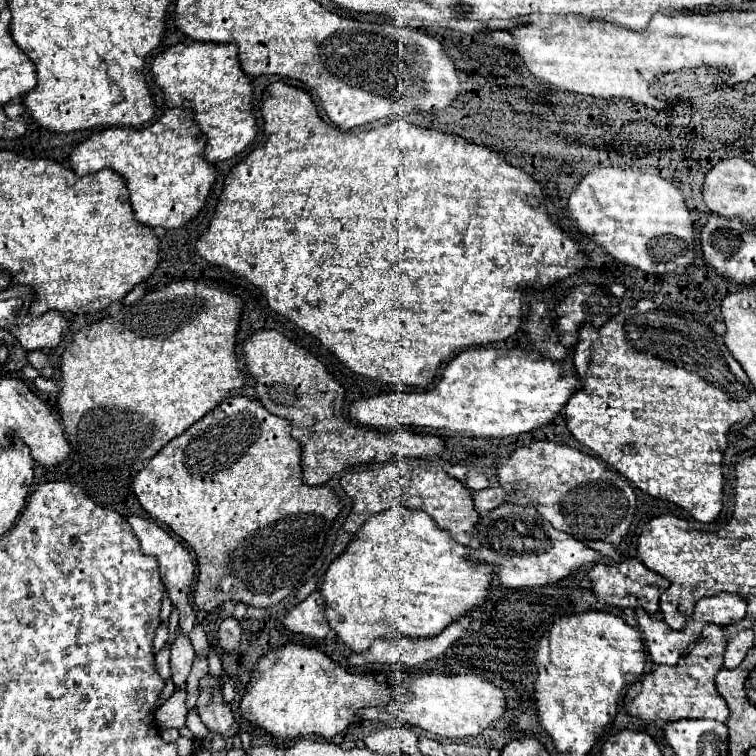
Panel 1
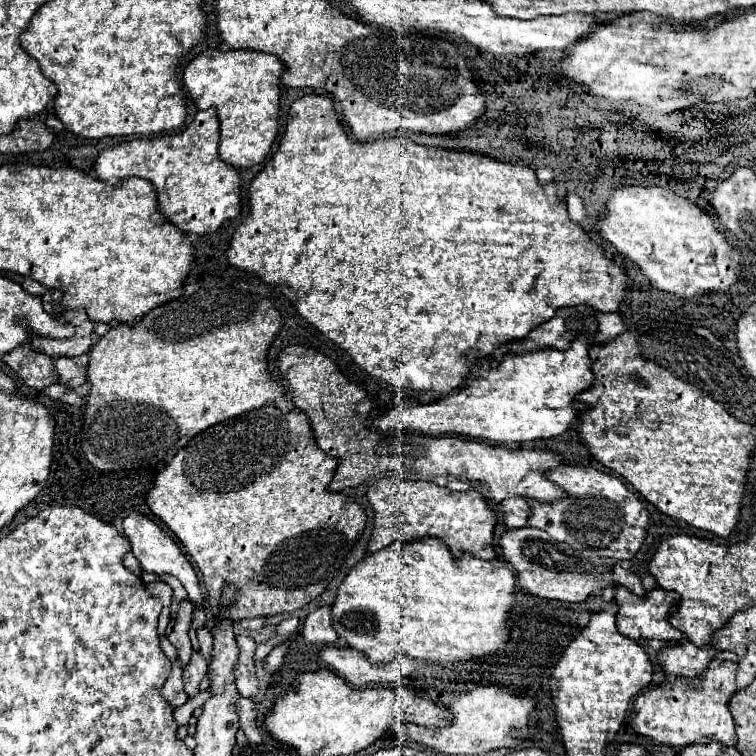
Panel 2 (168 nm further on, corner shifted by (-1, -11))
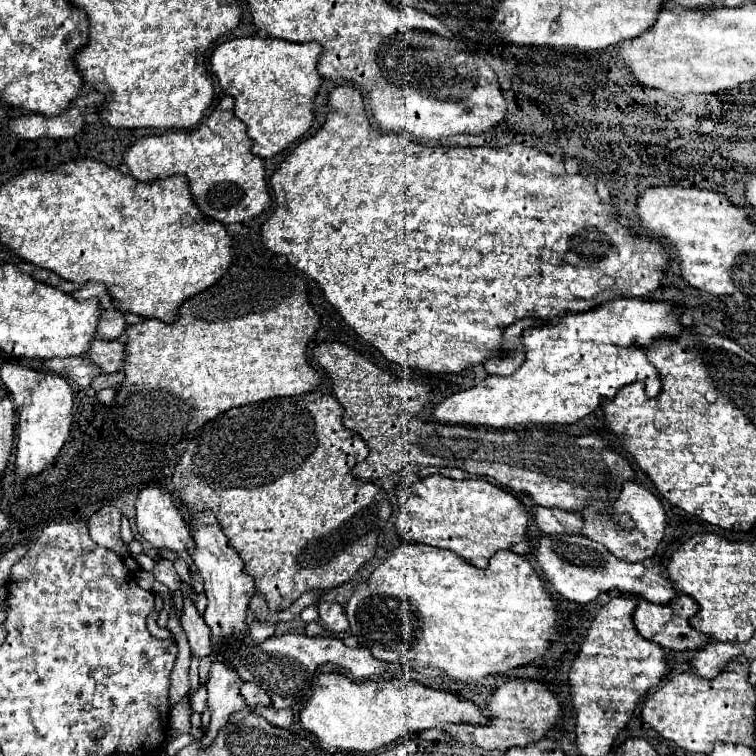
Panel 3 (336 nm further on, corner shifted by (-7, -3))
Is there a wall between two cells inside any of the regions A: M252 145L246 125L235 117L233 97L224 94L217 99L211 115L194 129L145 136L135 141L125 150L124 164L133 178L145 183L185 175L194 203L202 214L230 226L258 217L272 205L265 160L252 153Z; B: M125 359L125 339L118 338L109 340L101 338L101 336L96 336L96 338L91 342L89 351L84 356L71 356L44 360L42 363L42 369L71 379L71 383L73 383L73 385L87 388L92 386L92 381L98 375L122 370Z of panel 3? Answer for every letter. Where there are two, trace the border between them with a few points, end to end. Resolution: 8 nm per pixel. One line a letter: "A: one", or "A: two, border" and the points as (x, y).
A: one
B: two, border (84, 356), (92, 360), (104, 372)

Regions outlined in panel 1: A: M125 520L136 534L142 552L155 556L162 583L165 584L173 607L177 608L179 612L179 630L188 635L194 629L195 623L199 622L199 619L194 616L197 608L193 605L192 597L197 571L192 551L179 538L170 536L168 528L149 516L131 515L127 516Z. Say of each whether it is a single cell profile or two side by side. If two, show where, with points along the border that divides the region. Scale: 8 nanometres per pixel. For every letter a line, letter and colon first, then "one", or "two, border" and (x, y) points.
A: one

